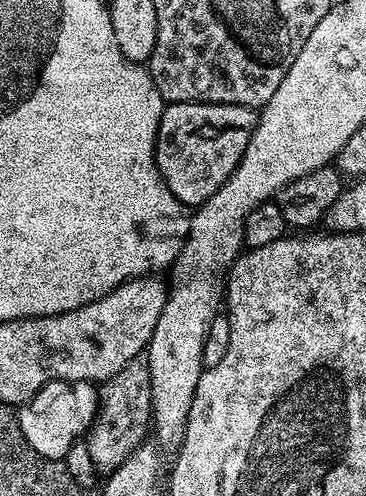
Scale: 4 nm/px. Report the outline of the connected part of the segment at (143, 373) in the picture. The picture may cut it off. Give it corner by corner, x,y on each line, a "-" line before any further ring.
141,356
130,360
119,374
101,385
96,416
84,440
95,469
111,472
120,467
132,451
147,439
152,415
151,374
145,357

